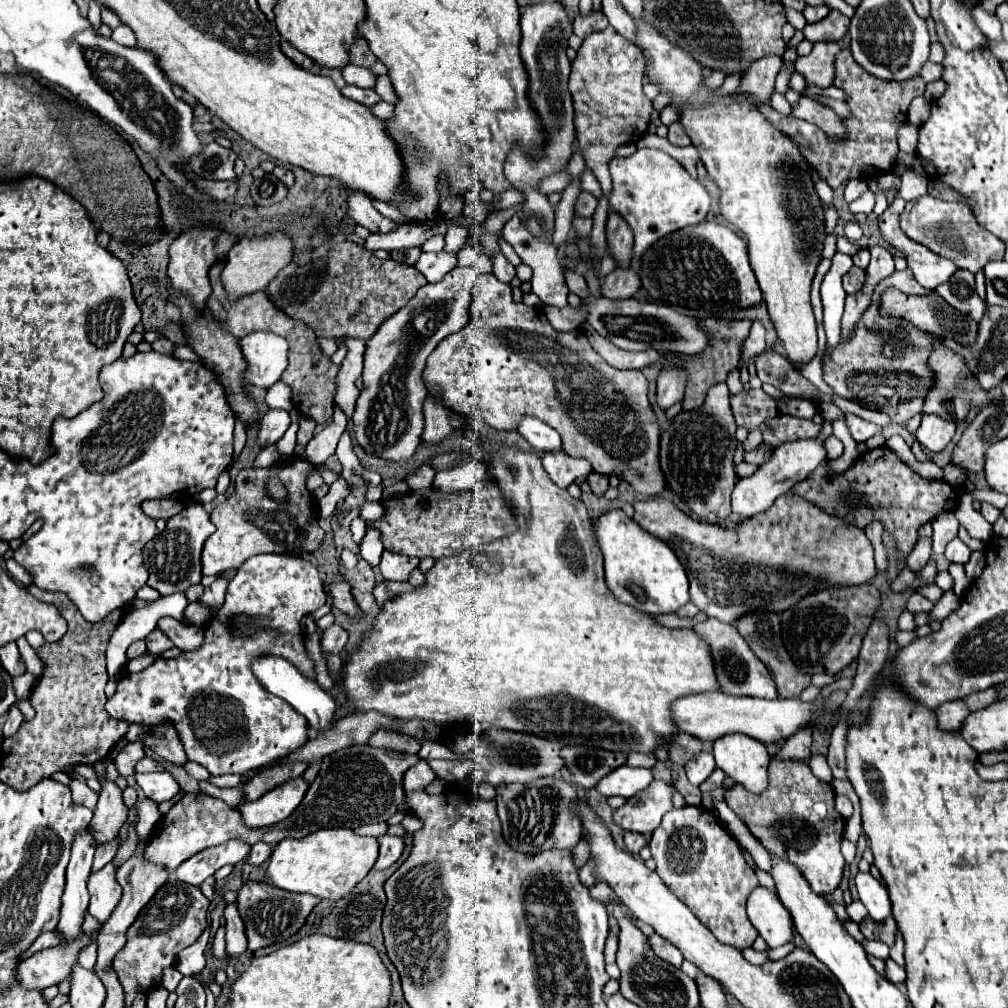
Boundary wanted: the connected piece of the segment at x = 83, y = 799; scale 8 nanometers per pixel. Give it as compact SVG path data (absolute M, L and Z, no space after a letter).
M73 780L71 782L71 792L73 792L73 800L79 802L81 806L93 810L93 806L97 806L97 792L93 792L85 782L79 782L79 780Z

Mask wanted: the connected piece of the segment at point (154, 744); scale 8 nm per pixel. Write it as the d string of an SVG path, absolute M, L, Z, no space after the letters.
M165 720L155 726L143 726L143 724L131 724L129 732L125 734L129 742L141 740L145 746L153 748L161 758L173 764L185 764L187 756L181 746L181 738L173 726L173 722Z

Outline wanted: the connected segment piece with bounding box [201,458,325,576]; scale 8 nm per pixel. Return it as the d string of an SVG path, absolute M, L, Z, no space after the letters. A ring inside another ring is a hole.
M293 458L287 464L273 464L257 470L241 470L235 478L235 494L219 504L211 520L217 526L217 532L203 546L201 562L203 574L219 574L225 570L237 570L249 556L255 554L287 554L303 556L319 550L325 530L317 522L317 510L313 494L307 490L307 474L313 466L305 460ZM277 478L287 490L287 498L277 502L267 494L267 480Z

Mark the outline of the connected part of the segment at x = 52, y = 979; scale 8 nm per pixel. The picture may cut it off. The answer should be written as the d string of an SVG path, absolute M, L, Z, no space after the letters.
M79 934L73 944L55 946L33 954L27 960L21 960L15 968L15 980L25 990L43 990L65 980L71 972L71 966L77 962L77 954L83 946L91 944L91 938Z

